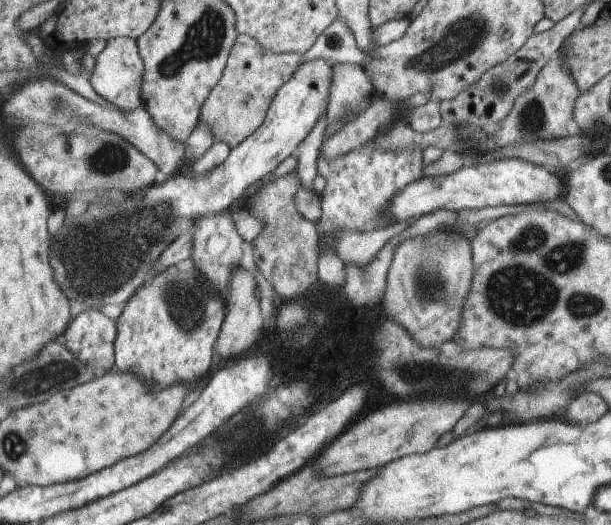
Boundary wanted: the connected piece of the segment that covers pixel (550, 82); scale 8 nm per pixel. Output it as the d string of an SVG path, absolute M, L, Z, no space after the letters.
M569 39L563 43L559 55L541 69L533 87L515 99L509 117L505 117L501 123L501 129L495 135L489 135L495 141L495 147L515 147L515 145L527 145L527 143L533 143L539 139L541 141L561 139L567 135L567 131L565 131L567 121L571 119L575 101L579 97L579 87L569 69L571 63L569 63L569 57L565 51L567 45L569 45Z

